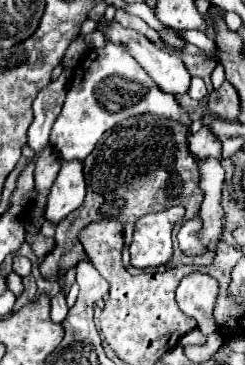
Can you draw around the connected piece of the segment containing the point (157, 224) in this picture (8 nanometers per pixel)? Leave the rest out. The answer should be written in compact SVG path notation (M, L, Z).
M172 206L158 214L142 216L134 226L130 258L136 268L160 268L172 258L172 228L185 214L183 206Z

